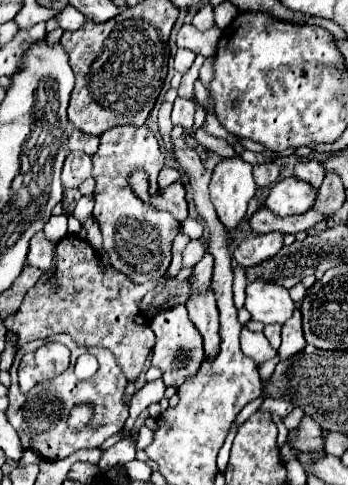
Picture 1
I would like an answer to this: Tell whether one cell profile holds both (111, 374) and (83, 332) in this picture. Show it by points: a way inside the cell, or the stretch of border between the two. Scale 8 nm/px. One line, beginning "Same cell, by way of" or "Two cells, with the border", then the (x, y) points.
Two cells, with the border (44, 340), (60, 333), (67, 333), (79, 346), (109, 349), (113, 353), (115, 362), (122, 368), (129, 382)

